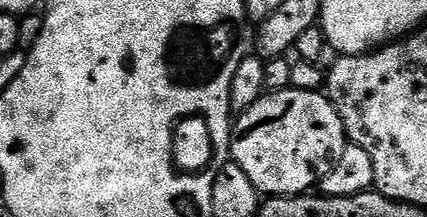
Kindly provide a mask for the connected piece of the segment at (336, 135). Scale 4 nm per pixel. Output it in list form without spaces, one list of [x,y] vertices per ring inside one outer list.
[[[275,90],[266,93],[251,108],[240,111],[241,118],[232,123],[229,138],[229,154],[232,161],[247,172],[251,184],[262,196],[300,196],[312,191],[322,178],[331,172],[331,168],[343,156],[347,139],[343,120],[332,102],[324,93],[316,90]]]

